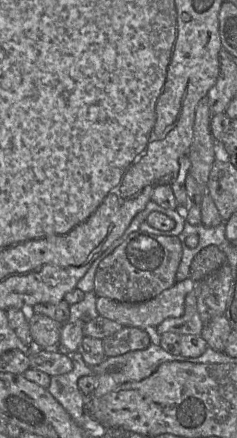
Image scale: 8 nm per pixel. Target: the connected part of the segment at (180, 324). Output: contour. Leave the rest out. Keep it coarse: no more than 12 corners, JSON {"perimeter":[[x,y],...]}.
{"perimeter":[[195,289],[185,297],[184,314],[156,328],[162,335],[201,335]]}

